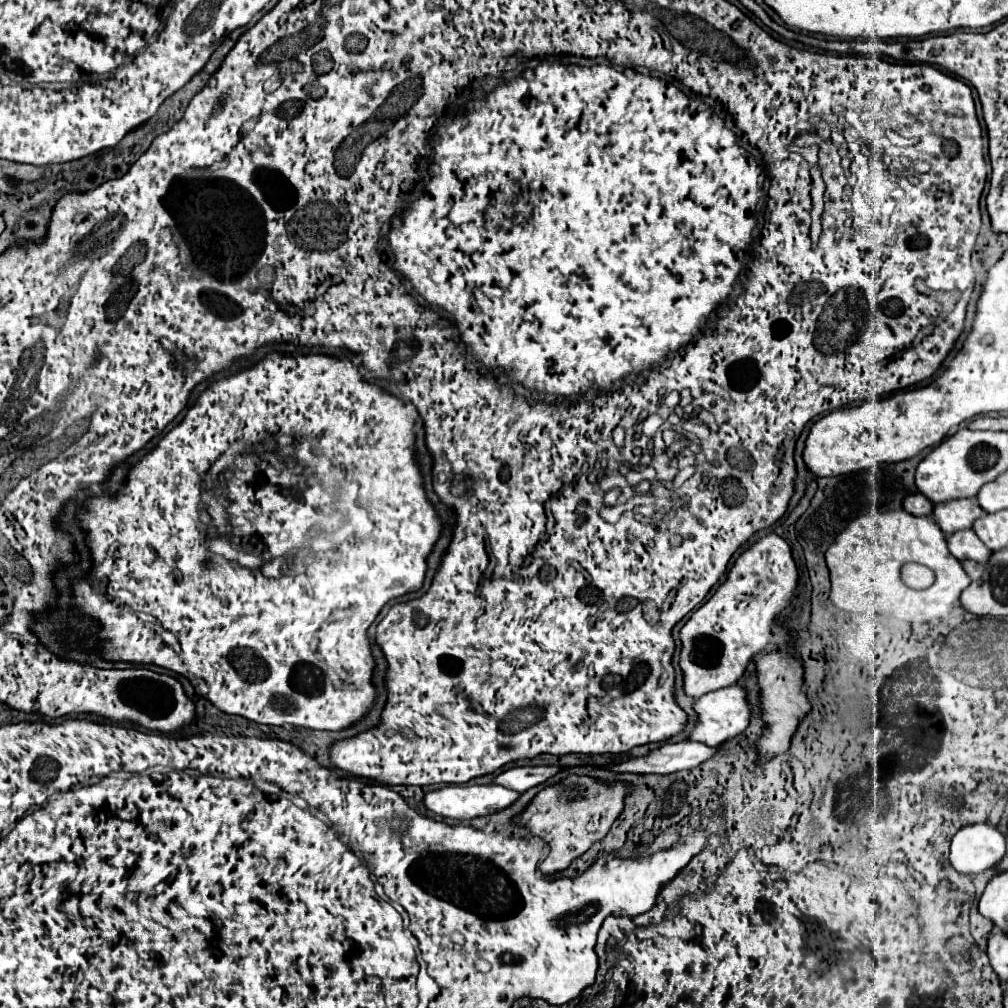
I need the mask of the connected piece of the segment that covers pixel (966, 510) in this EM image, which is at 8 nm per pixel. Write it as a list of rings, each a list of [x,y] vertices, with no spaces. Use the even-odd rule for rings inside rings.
[[[960,499],[960,501],[946,501],[944,505],[934,505],[932,517],[946,535],[952,535],[954,531],[970,529],[972,523],[982,513],[984,511],[980,509],[980,505],[976,501]]]

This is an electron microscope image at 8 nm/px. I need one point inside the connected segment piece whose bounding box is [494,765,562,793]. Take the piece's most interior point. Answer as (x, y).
(520, 779)

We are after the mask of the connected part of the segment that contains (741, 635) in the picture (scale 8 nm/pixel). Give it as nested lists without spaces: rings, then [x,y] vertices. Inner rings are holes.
[[[774,533],[752,543],[736,559],[726,581],[716,589],[716,593],[700,609],[696,609],[692,613],[692,617],[680,629],[682,649],[680,649],[680,657],[678,657],[678,667],[680,667],[682,679],[684,679],[684,693],[688,697],[696,699],[704,693],[734,685],[742,677],[742,673],[744,673],[746,665],[752,661],[752,657],[762,653],[762,649],[770,641],[772,619],[788,605],[788,601],[796,589],[796,581],[798,581],[798,569],[792,559],[790,547],[782,537],[778,537]]]

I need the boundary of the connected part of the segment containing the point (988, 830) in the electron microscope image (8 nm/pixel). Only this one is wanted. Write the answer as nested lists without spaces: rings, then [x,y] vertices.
[[[974,823],[962,827],[954,835],[950,863],[960,873],[976,875],[996,865],[1004,857],[1004,851],[1004,835],[996,827],[988,823]]]

